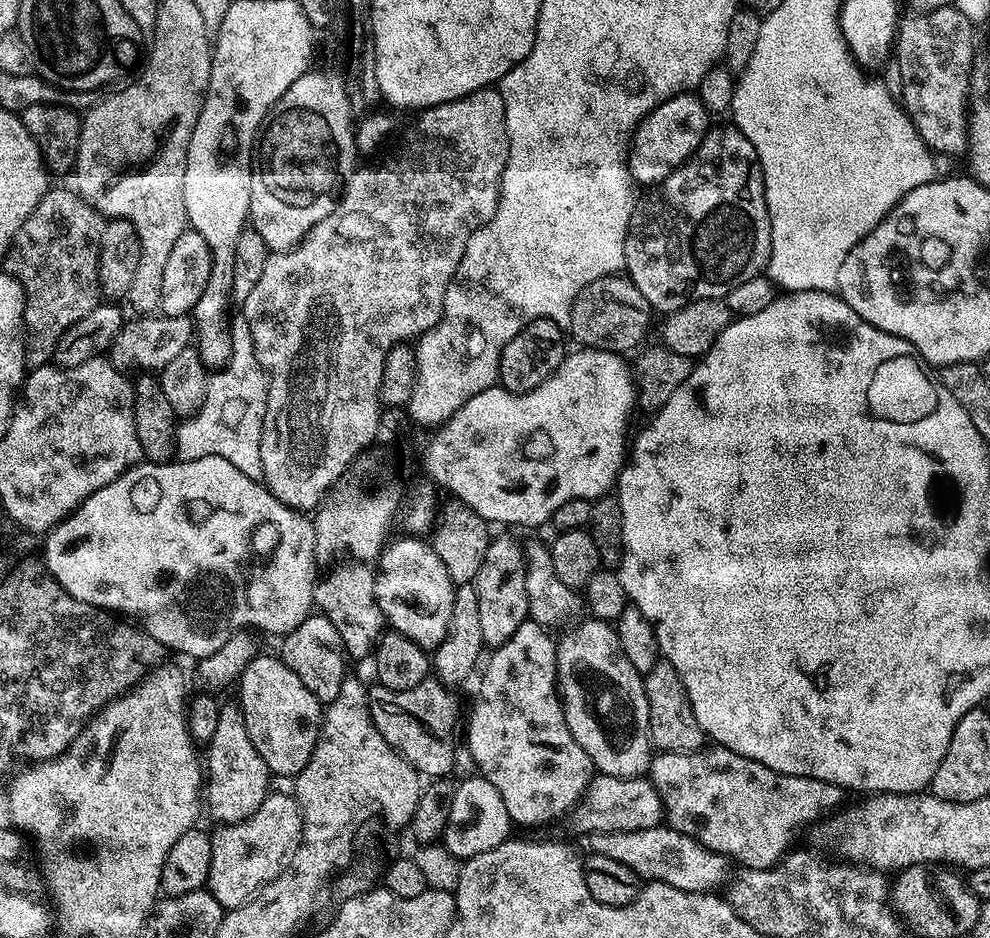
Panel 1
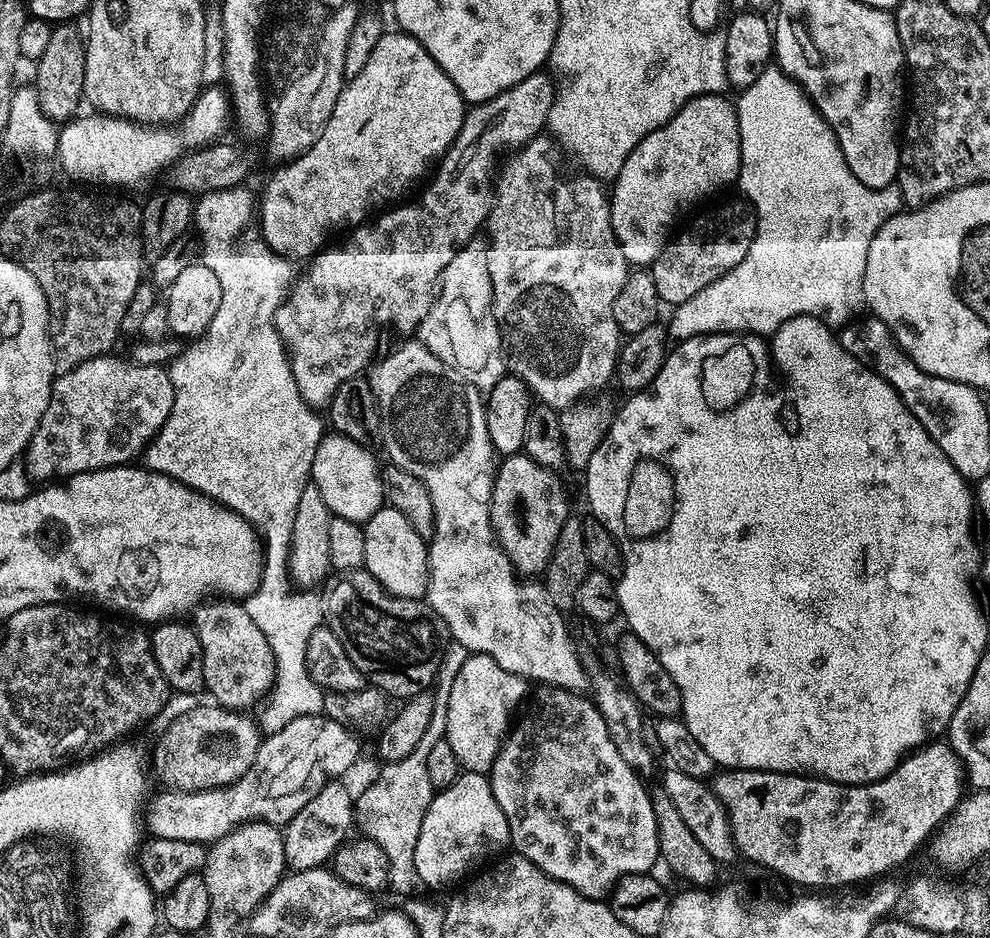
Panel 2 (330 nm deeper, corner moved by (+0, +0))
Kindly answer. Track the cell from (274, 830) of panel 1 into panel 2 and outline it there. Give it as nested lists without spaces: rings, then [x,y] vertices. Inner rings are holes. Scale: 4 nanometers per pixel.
[[[330,782],[322,786],[322,790],[318,790],[318,794],[314,794],[314,798],[310,798],[310,802],[306,802],[306,806],[302,806],[302,810],[298,810],[298,814],[294,814],[294,818],[283,829],[284,863],[291,871],[301,872],[327,865],[340,845],[349,839],[348,831],[352,824],[354,826],[354,796],[353,793],[348,793],[346,785],[340,783],[344,782]]]

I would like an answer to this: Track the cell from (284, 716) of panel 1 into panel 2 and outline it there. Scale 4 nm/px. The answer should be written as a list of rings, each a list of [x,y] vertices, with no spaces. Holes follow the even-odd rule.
[[[224,598],[219,602],[205,602],[195,609],[194,627],[200,634],[204,651],[204,686],[207,695],[212,695],[217,705],[229,710],[252,710],[256,703],[263,701],[273,689],[276,678],[276,659],[266,642],[266,634],[254,626],[250,614],[246,614],[243,603]]]

